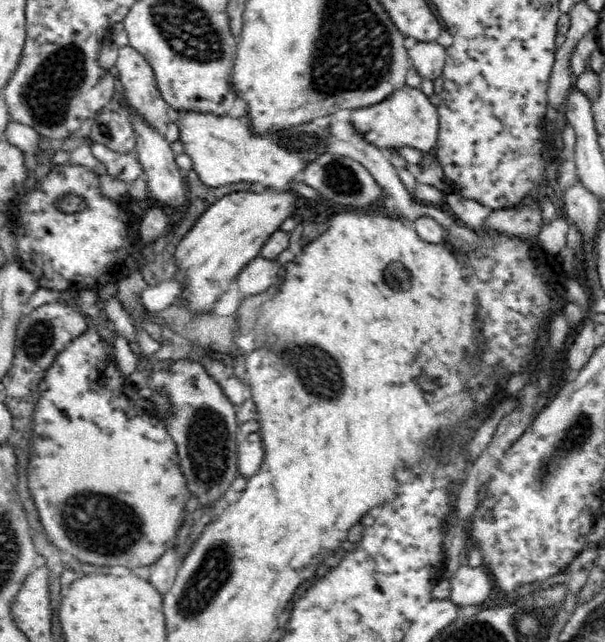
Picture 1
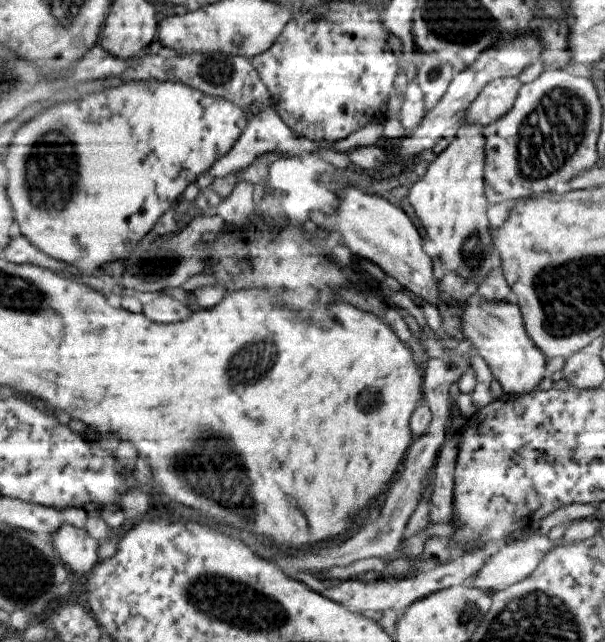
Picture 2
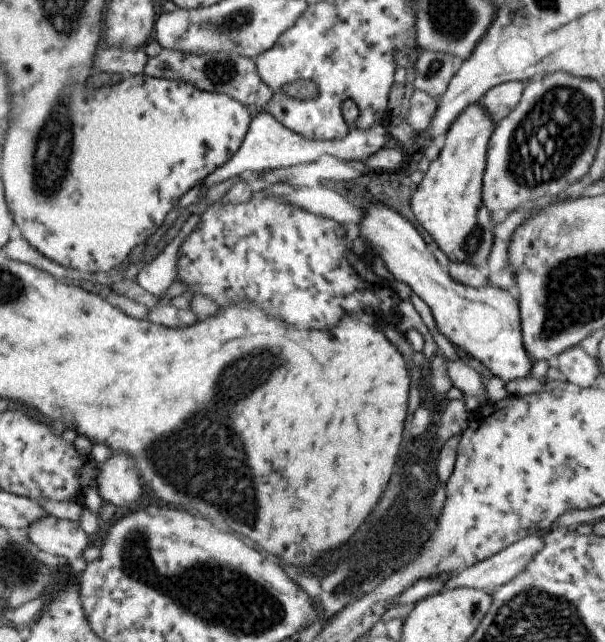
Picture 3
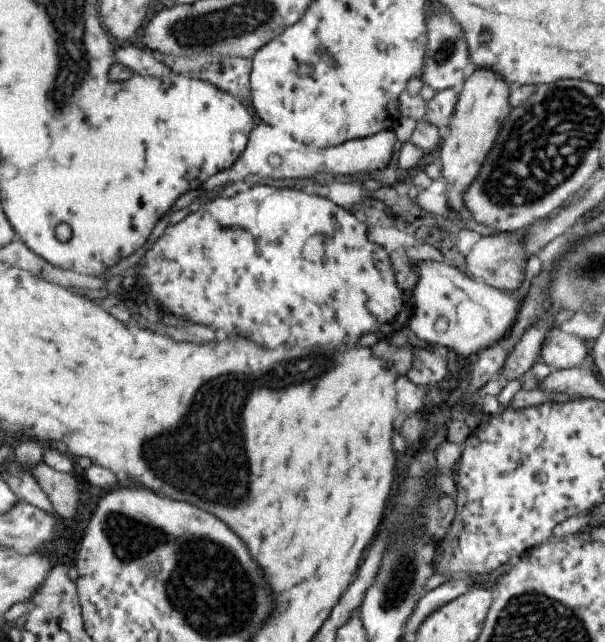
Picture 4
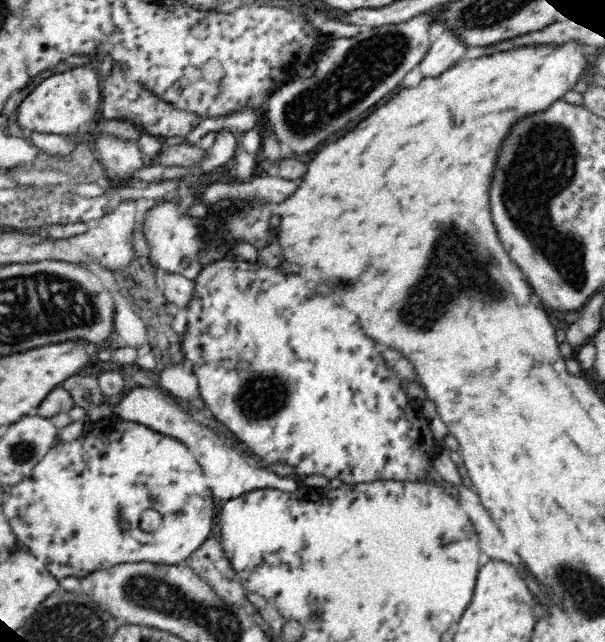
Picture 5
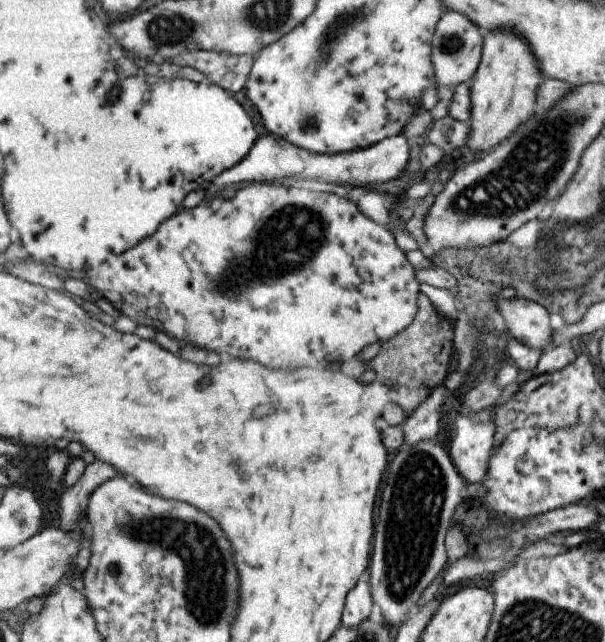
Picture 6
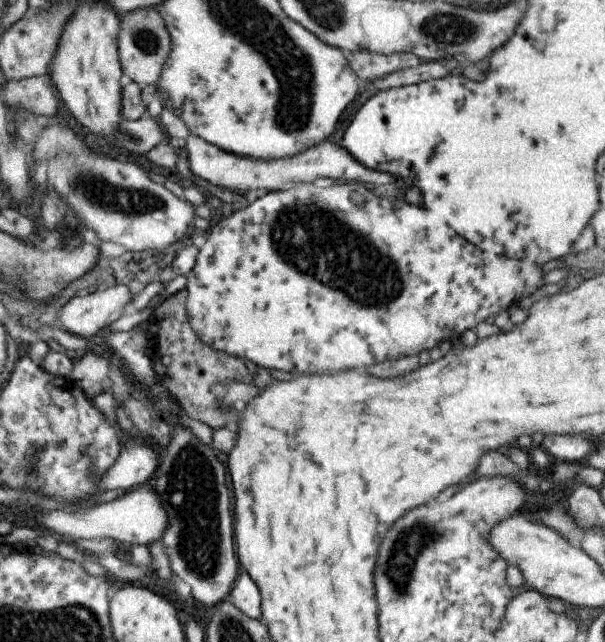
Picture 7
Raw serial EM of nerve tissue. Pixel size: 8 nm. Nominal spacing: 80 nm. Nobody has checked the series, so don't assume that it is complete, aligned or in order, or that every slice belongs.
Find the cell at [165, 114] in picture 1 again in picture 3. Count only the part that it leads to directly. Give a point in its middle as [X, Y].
[501, 102]

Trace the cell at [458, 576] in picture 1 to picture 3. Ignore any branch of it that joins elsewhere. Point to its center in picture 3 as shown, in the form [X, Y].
[65, 537]

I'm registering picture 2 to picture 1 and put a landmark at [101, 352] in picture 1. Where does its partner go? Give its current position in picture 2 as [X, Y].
[218, 135]

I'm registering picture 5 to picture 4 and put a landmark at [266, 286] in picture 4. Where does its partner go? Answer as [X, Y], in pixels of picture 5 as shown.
[310, 371]

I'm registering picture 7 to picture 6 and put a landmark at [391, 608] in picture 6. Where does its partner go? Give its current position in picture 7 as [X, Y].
[213, 608]

